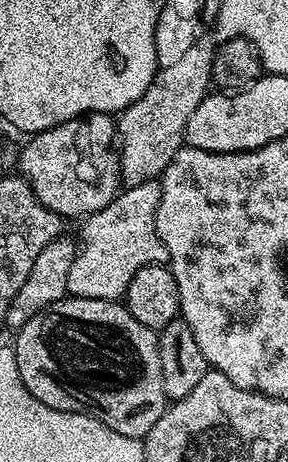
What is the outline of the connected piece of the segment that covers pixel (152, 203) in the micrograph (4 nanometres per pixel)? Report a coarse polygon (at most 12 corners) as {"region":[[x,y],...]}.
{"region":[[159,181],[83,219],[69,295],[120,300],[167,263]]}

